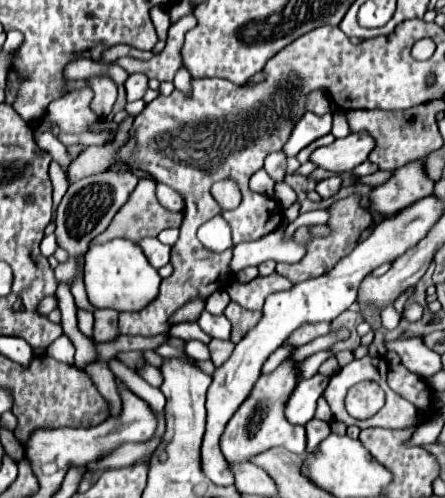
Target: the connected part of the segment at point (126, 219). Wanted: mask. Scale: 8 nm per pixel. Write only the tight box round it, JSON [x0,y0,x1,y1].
[94,177,182,243]

